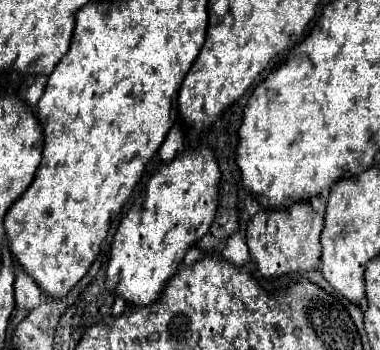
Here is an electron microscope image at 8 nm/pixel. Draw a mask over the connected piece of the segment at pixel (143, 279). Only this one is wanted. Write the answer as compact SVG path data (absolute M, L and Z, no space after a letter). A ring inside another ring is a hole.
M200 147L196 153L184 151L174 161L160 165L151 174L146 182L144 195L130 207L130 211L122 219L110 247L108 279L114 279L114 293L120 295L128 305L150 305L152 301L156 301L170 277L178 271L178 263L184 259L188 247L192 247L202 235L206 235L218 207L218 179L218 163L212 157L212 151L206 147Z

